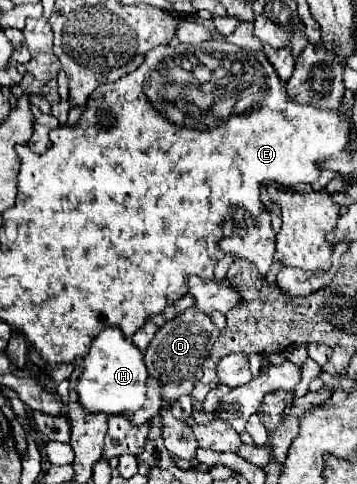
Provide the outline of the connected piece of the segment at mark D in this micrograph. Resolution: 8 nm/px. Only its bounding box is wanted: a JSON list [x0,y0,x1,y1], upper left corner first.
[145,309,219,401]

